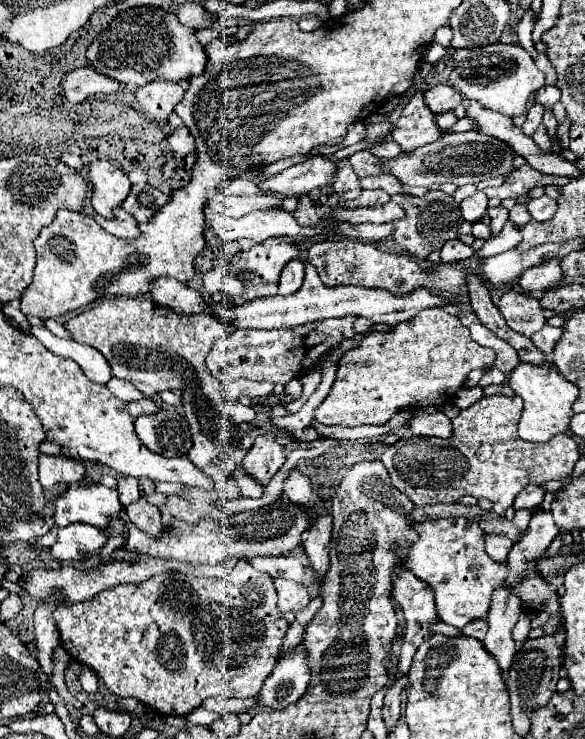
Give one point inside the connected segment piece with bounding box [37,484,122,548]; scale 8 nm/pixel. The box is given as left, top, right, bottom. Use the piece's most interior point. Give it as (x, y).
(93, 504)

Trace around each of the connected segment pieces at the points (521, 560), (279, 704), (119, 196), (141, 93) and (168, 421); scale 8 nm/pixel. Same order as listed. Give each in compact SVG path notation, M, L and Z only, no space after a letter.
M536 508L524 540L520 540L520 544L514 544L508 554L508 566L514 570L512 576L508 576L508 582L514 584L516 576L522 570L536 572L536 558L550 546L550 542L558 534L560 528L556 526L552 512L544 512L542 508Z
M302 646L284 652L258 694L258 706L282 710L298 702L310 684L310 668L306 658L308 654Z
M94 160L88 164L88 180L92 184L92 206L98 214L112 214L130 192L128 176L112 166L108 160Z
M148 82L136 90L136 98L142 108L158 122L166 122L168 114L182 100L184 88L178 82Z
M160 410L154 416L136 418L136 436L154 454L174 458L184 456L192 448L186 418L176 410Z

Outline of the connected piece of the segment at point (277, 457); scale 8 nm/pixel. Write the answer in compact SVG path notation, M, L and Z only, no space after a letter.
M258 436L250 452L244 456L240 468L258 484L266 486L272 480L272 476L282 468L284 462L286 462L284 446L280 446L272 436Z

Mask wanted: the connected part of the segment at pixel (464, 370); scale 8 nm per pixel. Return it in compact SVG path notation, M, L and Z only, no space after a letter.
M426 308L412 320L398 324L392 332L370 332L362 348L350 350L340 358L338 376L324 398L324 402L316 408L316 420L326 426L362 426L362 424L386 424L394 412L404 408L426 408L426 406L442 406L454 398L454 394L464 386L464 380L474 368L492 368L494 352L490 348L480 346L470 338L470 332L460 326L458 316L450 314L444 308Z

